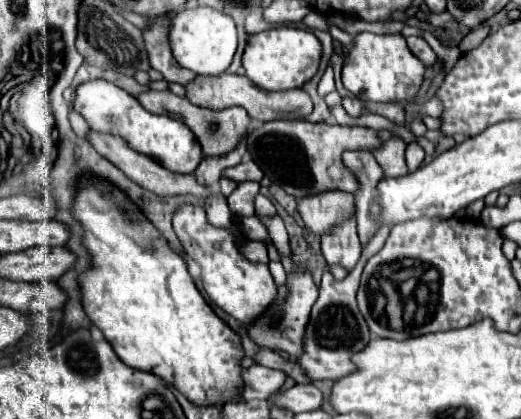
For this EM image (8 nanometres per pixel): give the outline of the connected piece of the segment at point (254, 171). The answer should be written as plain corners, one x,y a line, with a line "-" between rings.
248,161
248,163
240,163
236,167
230,167
222,173
222,177
228,177
232,181
248,181
248,179
254,179
254,181
260,181
264,176
263,171
260,171
254,161

